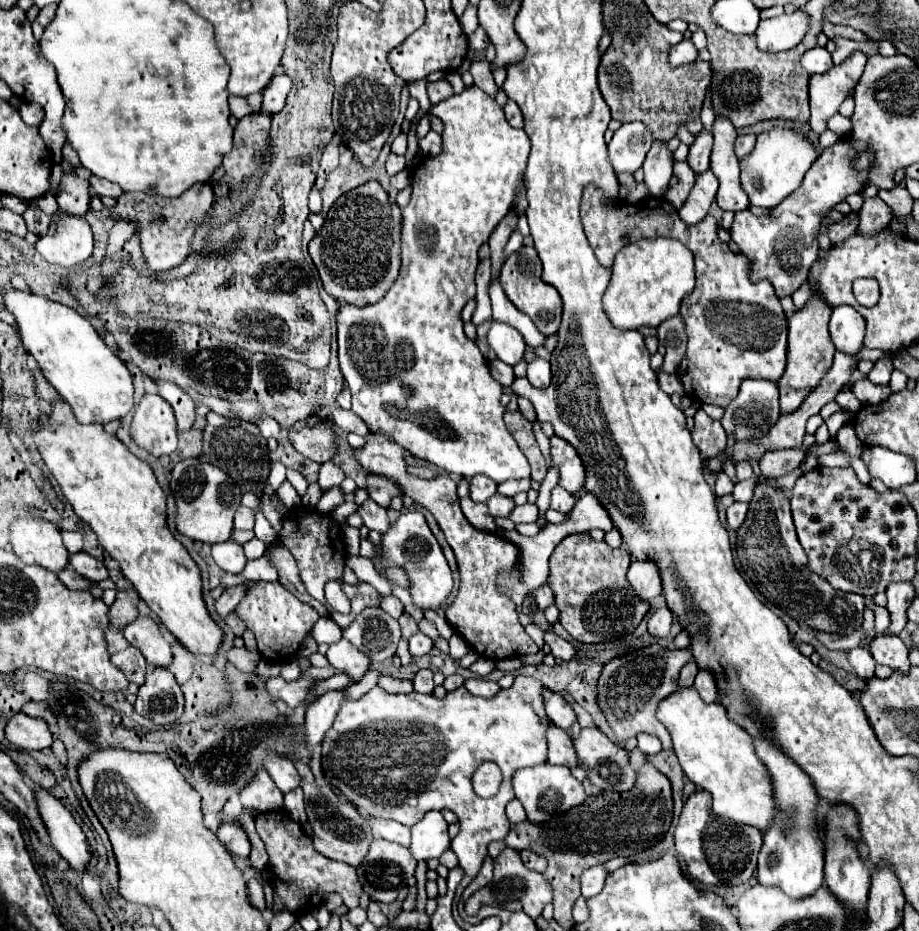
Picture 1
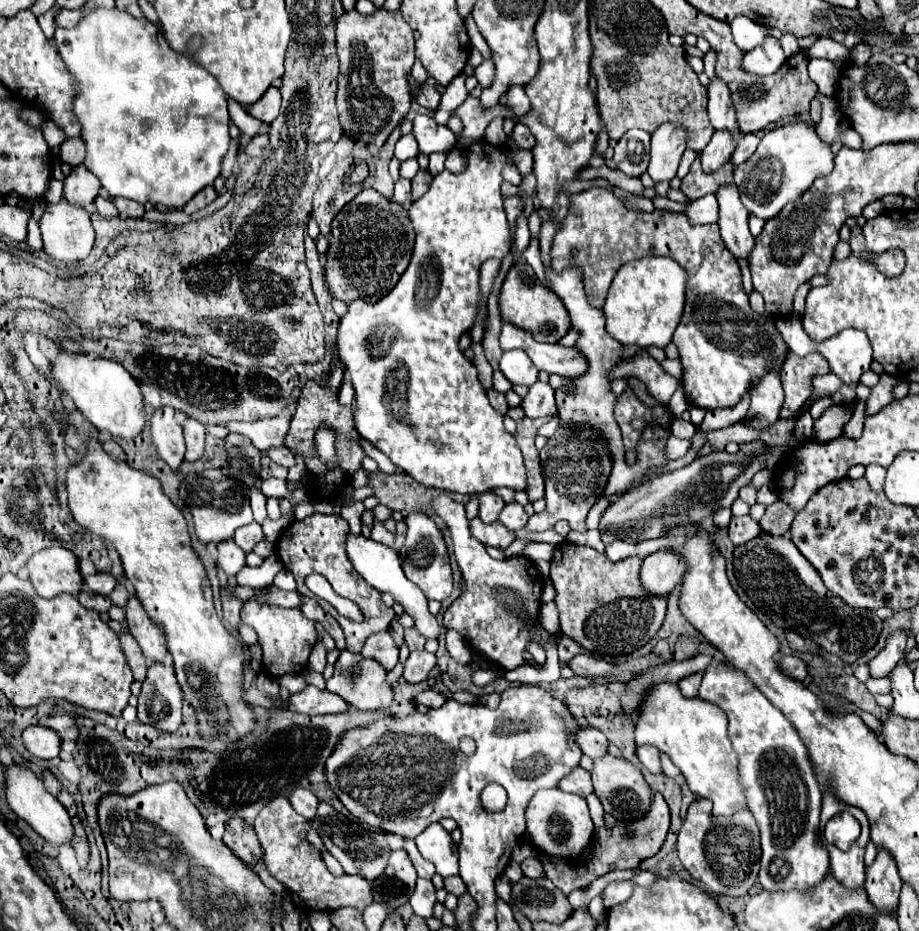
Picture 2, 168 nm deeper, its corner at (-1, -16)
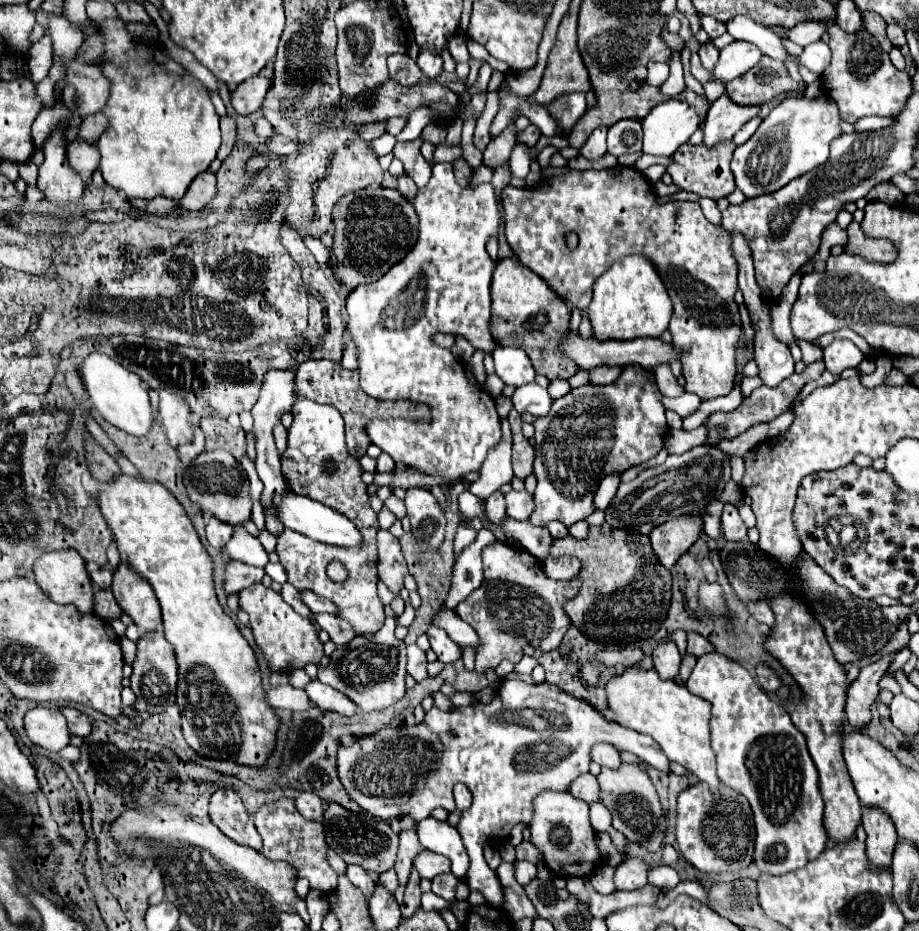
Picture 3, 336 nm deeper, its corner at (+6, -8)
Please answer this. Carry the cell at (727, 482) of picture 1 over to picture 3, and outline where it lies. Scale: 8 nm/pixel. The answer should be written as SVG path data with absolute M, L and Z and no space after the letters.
M704 514L704 526L702 526L702 530L710 536L710 538L718 538L720 534L722 534L722 530L720 530L720 518L718 516L712 516L712 514Z

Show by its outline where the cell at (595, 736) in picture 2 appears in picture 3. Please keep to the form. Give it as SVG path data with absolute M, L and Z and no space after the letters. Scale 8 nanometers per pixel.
M606 742L594 744L592 750L590 750L590 756L592 756L592 762L596 762L596 764L600 764L600 766L618 768L618 764L620 764L618 750L616 750L612 744L606 744Z

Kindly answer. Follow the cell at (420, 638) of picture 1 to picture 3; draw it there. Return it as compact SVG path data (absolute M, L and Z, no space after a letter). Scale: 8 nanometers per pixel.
M410 644L406 648L406 656L408 656L408 664L406 664L406 670L408 674L414 678L414 680L424 680L428 674L426 674L426 652L420 650L416 644Z

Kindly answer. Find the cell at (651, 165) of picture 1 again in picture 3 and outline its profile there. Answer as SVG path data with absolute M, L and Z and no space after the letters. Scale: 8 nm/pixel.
M680 100L658 104L642 122L644 154L672 156L680 144L688 142L692 132L700 126L696 110Z

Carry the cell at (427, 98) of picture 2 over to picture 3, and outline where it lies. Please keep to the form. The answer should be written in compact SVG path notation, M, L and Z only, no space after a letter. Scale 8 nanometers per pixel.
M392 54L388 58L390 78L396 80L400 86L416 86L424 80L422 70L408 54Z

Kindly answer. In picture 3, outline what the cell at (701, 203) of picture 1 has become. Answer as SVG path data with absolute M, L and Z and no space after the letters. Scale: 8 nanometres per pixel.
M700 198L700 208L706 216L706 220L710 220L712 224L720 224L720 210L716 208L716 202L714 200L708 200L708 198Z

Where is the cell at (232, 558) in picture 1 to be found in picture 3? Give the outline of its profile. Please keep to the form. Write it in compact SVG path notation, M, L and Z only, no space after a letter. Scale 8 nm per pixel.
M208 518L206 540L210 542L210 546L214 546L218 550L224 550L226 542L232 538L232 534L234 534L234 528L230 524L220 524L220 520Z

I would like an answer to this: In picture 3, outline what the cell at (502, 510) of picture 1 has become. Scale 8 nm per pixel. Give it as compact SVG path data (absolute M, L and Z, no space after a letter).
M510 490L506 494L506 514L514 520L528 520L528 516L532 514L532 494L528 494L526 490Z

